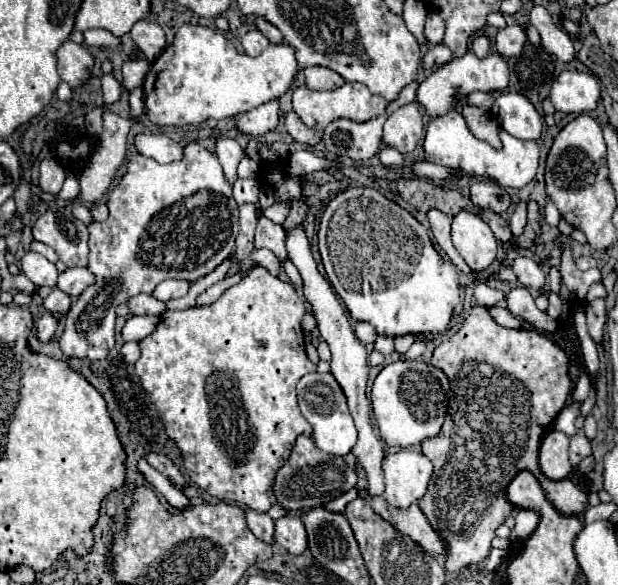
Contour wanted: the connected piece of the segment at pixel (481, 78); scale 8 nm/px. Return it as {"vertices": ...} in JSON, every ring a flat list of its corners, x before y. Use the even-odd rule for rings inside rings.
{"vertices":[[468,50,462,58,454,58,450,64,446,64,444,68,428,76,418,86,416,100,426,108,430,116,442,116,454,108,454,98,452,98,454,92,460,92,460,94,470,94,476,90,494,92,494,90,504,90,506,86,508,86,508,64,496,50,492,50,486,58,478,58,474,52]]}

